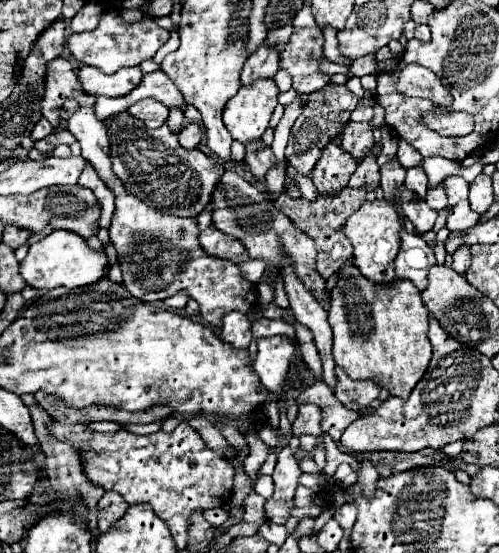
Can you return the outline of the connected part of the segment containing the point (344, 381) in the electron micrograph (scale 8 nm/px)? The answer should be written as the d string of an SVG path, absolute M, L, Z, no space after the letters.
M336 368L336 376L338 376L338 384L334 394L350 410L366 408L380 394L380 388L374 380L352 380L350 376L346 376L342 368Z

